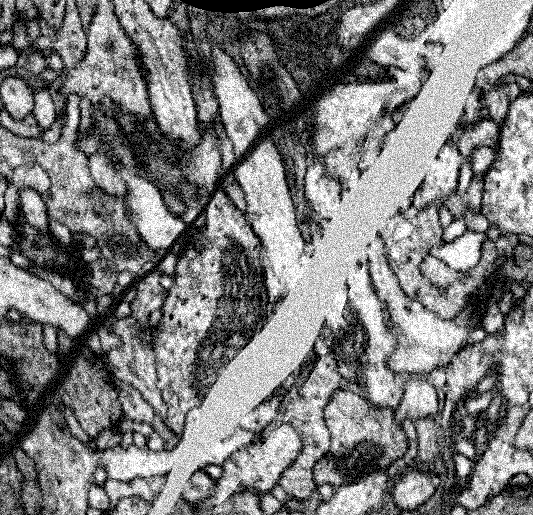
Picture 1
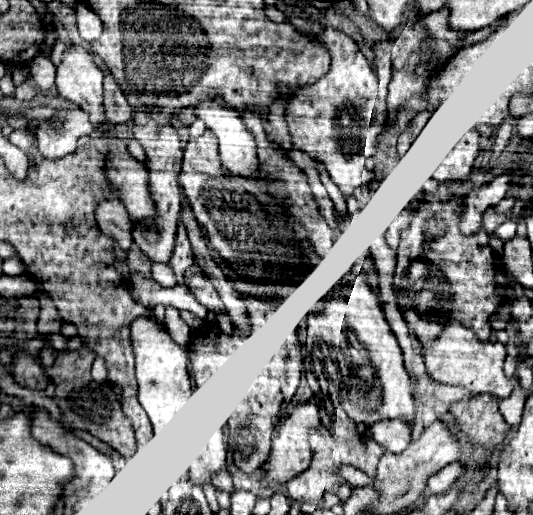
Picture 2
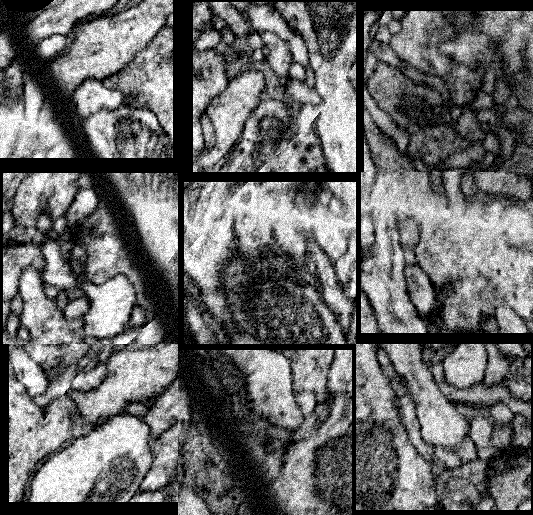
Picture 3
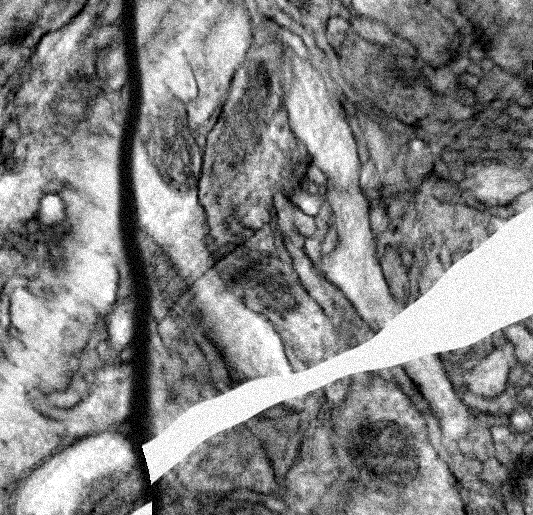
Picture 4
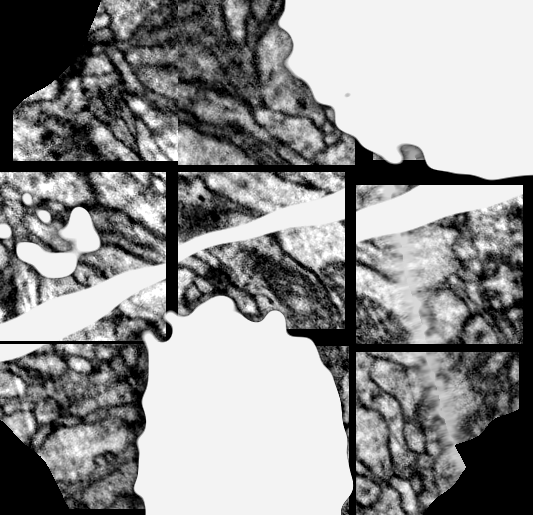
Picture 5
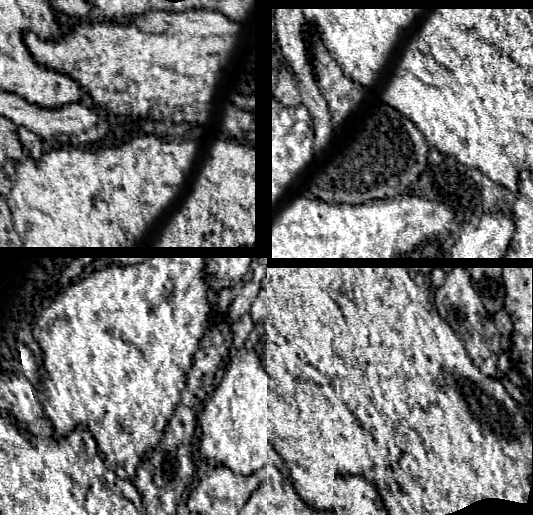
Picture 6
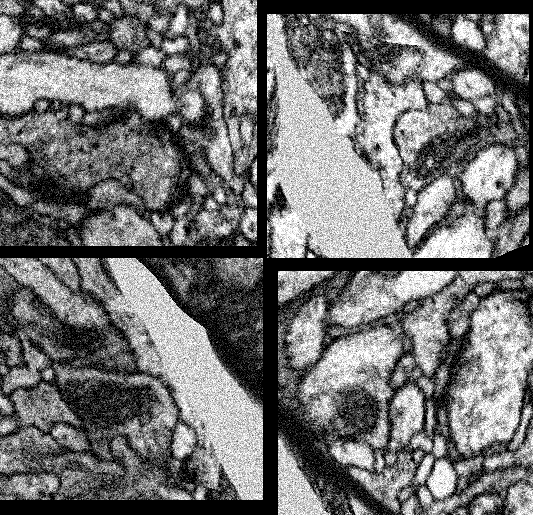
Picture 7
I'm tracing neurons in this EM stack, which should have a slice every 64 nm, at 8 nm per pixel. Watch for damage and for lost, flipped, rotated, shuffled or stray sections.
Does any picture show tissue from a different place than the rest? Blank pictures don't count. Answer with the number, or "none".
6

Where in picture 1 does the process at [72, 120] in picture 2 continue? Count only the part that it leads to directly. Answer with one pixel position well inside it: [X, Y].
[35, 177]

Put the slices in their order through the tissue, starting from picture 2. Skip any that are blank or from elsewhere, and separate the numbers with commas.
2, 3, 4, 5, 1, 7

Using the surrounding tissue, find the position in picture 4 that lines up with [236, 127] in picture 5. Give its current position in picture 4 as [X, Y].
[181, 333]

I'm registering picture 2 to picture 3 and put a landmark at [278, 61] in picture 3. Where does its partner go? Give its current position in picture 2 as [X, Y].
[237, 505]

